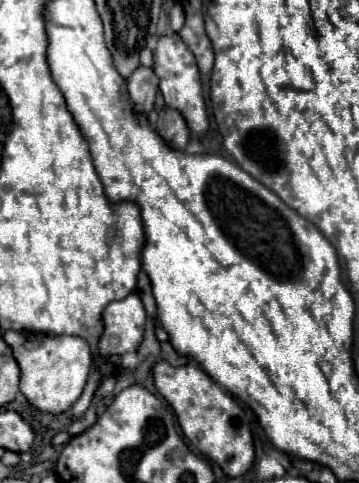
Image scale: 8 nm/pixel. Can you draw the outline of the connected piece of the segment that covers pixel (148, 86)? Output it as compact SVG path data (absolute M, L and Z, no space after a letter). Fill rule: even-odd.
M139 66L129 78L127 78L127 90L129 98L133 100L135 108L139 112L149 114L155 102L155 94L159 88L159 78L155 78L155 72L151 68Z

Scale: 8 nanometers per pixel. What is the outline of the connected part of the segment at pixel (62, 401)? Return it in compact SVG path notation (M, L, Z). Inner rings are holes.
M15 330L3 332L5 344L11 348L13 358L21 370L19 390L25 394L27 402L47 414L65 412L81 396L89 370L91 370L91 348L79 336L43 336L43 334L23 334Z

